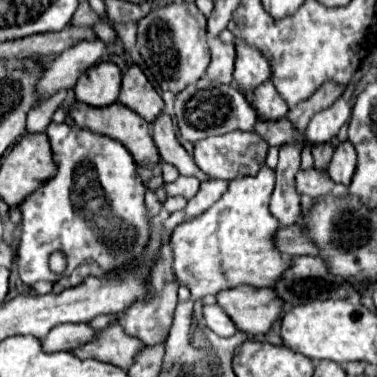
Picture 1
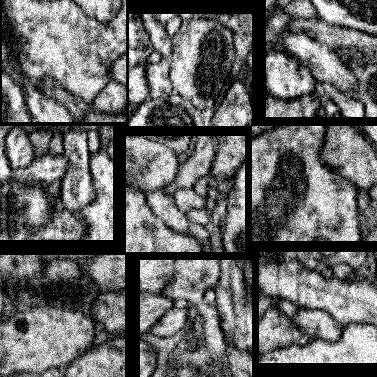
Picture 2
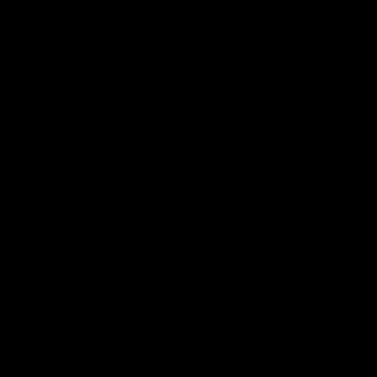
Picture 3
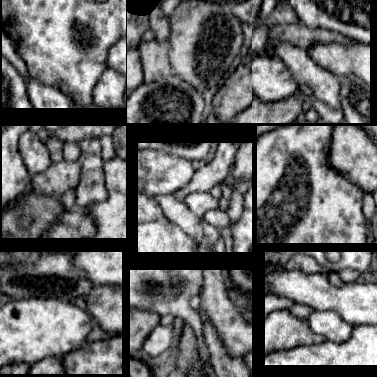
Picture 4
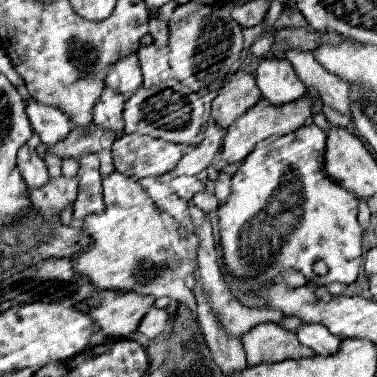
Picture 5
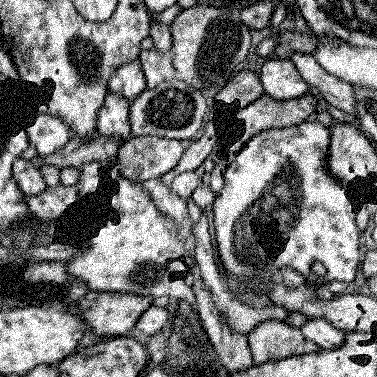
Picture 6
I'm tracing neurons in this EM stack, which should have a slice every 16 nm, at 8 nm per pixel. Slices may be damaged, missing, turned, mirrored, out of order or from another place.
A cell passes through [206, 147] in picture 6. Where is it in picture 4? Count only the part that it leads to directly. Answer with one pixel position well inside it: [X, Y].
[205, 178]

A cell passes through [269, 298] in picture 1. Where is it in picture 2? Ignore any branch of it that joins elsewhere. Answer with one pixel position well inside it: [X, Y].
[120, 310]

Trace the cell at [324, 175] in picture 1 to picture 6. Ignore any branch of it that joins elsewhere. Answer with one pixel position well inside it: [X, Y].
[55, 201]

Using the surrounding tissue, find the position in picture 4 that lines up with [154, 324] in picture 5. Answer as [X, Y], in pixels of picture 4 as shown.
[158, 342]

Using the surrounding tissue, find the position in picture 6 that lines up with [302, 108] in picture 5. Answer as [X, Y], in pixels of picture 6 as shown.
[305, 105]

